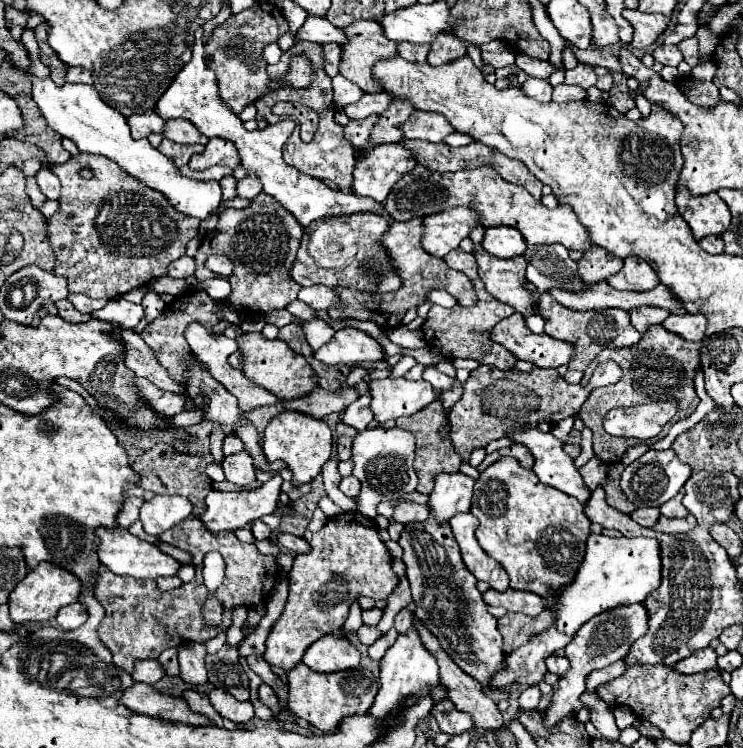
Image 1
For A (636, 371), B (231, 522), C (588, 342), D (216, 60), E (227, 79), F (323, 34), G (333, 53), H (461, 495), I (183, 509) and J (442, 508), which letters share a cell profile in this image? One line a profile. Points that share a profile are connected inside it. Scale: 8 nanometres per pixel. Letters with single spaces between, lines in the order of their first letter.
A
B
C
D E
F
G
H J
I

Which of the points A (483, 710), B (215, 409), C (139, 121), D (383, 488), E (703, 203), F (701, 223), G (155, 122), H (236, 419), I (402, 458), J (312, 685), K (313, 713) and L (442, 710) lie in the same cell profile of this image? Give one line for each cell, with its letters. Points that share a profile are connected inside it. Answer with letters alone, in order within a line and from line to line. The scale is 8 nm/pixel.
A
B H
C G
D I
E F
J K
L

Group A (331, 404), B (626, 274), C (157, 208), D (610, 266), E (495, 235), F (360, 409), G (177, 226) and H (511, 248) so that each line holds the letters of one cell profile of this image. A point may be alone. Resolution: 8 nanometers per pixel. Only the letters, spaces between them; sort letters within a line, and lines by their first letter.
A
B
C G
D
E H
F

